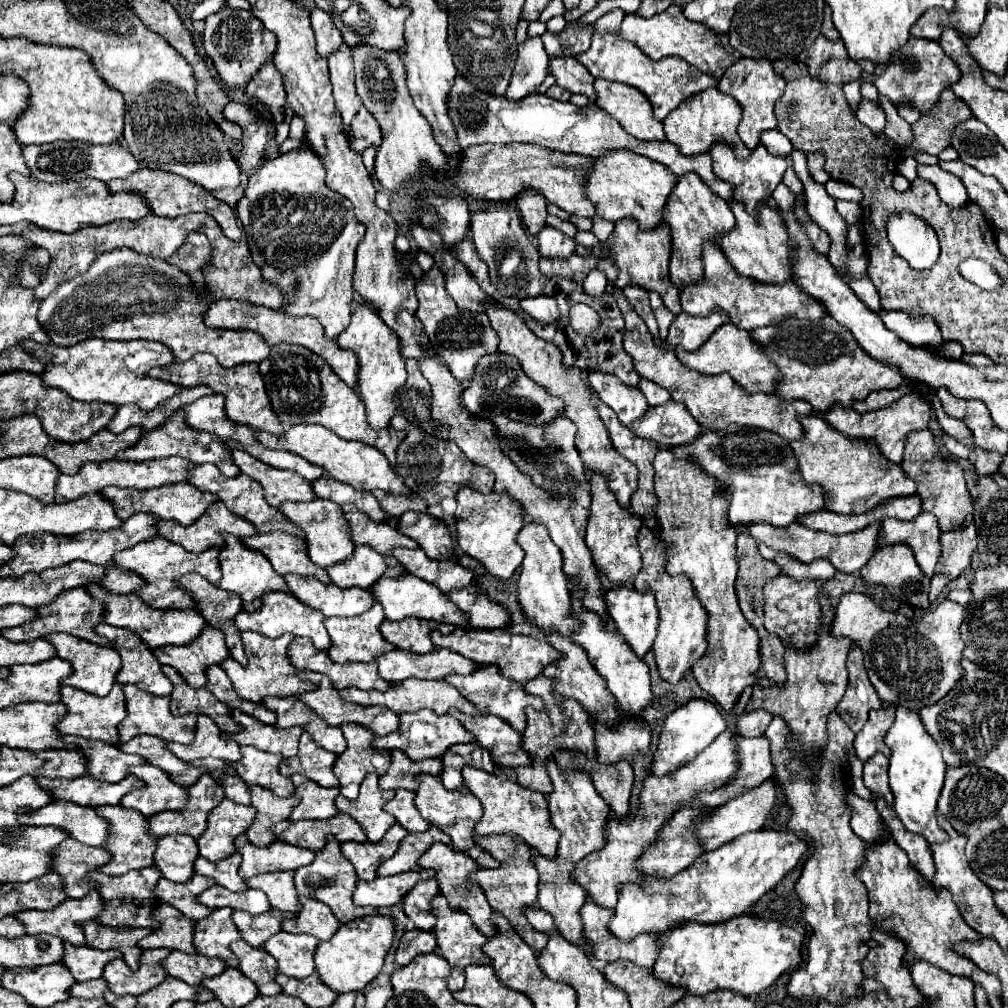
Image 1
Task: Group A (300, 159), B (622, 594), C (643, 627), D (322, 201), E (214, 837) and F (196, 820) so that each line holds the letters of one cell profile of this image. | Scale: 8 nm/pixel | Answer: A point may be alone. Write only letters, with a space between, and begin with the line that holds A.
A D
B C
E
F

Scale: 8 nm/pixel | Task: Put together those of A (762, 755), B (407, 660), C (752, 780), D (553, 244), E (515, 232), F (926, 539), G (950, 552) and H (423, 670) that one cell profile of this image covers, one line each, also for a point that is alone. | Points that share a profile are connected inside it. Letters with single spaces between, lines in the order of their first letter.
A C
B H
D
E
F
G

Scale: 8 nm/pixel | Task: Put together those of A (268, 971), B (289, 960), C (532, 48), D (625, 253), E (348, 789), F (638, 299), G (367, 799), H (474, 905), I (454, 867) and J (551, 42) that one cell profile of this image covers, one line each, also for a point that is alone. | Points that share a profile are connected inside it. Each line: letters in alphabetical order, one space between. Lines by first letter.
A
B
C
D
E
F
G
H I
J

